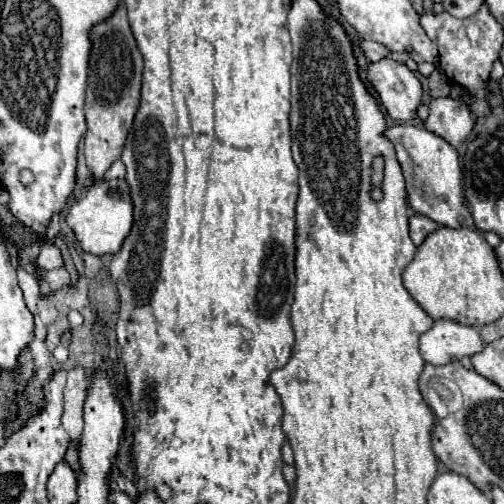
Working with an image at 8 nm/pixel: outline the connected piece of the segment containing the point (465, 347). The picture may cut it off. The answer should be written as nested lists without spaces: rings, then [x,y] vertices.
[[[438,319],[420,337],[422,359],[430,365],[446,365],[454,359],[470,357],[484,349],[484,341],[476,327],[450,319]]]

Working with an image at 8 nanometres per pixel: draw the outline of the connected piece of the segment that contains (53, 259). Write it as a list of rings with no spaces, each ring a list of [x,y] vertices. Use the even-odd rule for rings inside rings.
[[[44,245],[38,255],[38,267],[40,269],[58,269],[64,265],[62,253],[56,245]]]

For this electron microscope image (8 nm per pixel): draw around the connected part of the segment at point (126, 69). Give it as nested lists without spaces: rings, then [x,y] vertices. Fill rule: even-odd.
[[[124,5],[116,9],[112,17],[98,23],[92,29],[92,57],[88,71],[86,89],[86,123],[88,131],[84,135],[84,155],[90,173],[96,181],[104,177],[112,161],[116,161],[124,149],[124,141],[132,127],[136,109],[140,105],[140,79],[142,79],[142,55],[130,31],[130,23]]]

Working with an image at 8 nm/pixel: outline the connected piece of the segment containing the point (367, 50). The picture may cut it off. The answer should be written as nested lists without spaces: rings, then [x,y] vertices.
[[[360,41],[360,49],[368,61],[380,61],[388,55],[388,49],[376,41]]]

